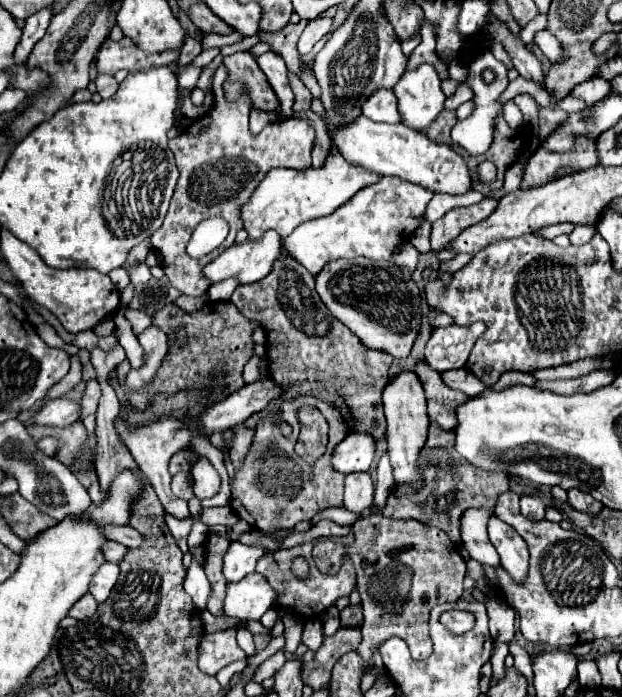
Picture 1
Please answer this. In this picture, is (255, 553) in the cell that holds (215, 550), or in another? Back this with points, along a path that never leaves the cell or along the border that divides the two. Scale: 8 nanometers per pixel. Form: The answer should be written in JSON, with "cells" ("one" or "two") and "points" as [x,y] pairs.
{"cells":"two","points":[[227,583],[227,580],[222,570],[223,558],[232,540]]}

